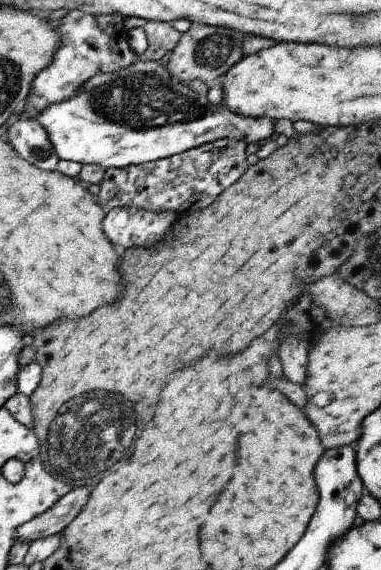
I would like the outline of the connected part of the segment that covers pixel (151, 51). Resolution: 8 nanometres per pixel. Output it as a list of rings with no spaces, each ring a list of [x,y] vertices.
[[[148,20],[142,27],[148,45],[140,59],[158,61],[162,55],[166,55],[180,39],[181,33],[177,32],[171,22],[155,22]]]

